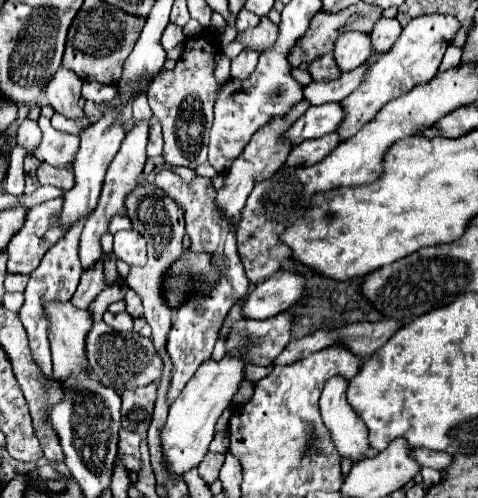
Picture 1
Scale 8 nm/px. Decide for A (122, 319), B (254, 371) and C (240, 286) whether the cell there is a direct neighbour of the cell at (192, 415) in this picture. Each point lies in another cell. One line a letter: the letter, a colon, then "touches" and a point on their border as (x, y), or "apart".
A: apart
B: touches (244, 370)
C: touches (189, 379)

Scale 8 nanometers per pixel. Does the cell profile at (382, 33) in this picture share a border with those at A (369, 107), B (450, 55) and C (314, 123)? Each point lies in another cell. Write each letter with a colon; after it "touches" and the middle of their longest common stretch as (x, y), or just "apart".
A: touches (396, 40)
B: apart
C: apart

